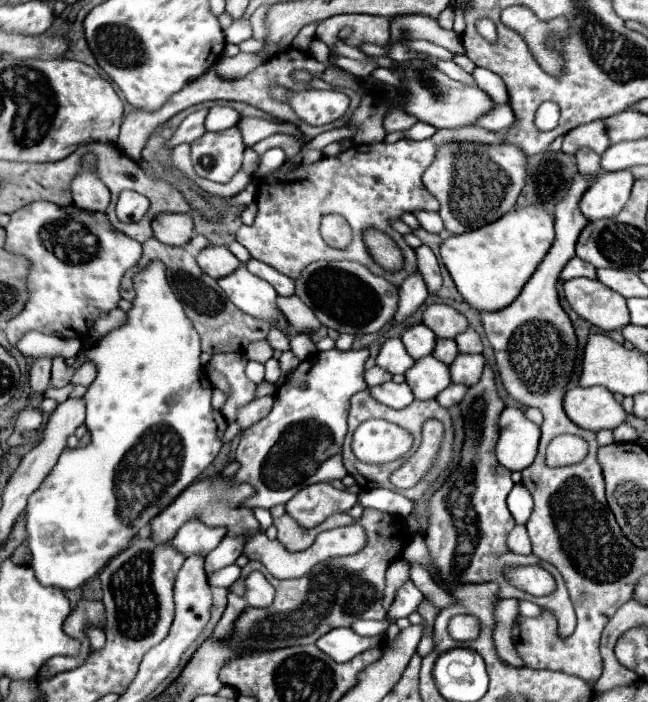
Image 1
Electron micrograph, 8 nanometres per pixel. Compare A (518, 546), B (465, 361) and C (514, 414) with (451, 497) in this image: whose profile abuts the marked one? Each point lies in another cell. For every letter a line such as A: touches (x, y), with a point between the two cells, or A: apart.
A: touches (511, 550)
B: touches (480, 377)
C: touches (496, 441)

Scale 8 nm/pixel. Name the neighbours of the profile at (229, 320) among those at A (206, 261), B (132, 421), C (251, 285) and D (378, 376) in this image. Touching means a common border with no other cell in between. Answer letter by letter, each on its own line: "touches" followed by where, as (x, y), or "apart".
A: touches (201, 268)
B: touches (174, 294)
C: touches (238, 307)
D: apart

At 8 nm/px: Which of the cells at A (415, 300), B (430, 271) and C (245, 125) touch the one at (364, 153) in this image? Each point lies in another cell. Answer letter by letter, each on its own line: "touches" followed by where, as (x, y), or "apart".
A: touches (407, 278)
B: touches (416, 259)
C: touches (271, 135)

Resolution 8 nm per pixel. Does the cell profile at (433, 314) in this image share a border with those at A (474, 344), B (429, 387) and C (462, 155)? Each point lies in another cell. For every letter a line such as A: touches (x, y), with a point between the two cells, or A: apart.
A: touches (460, 333)
B: apart
C: apart

